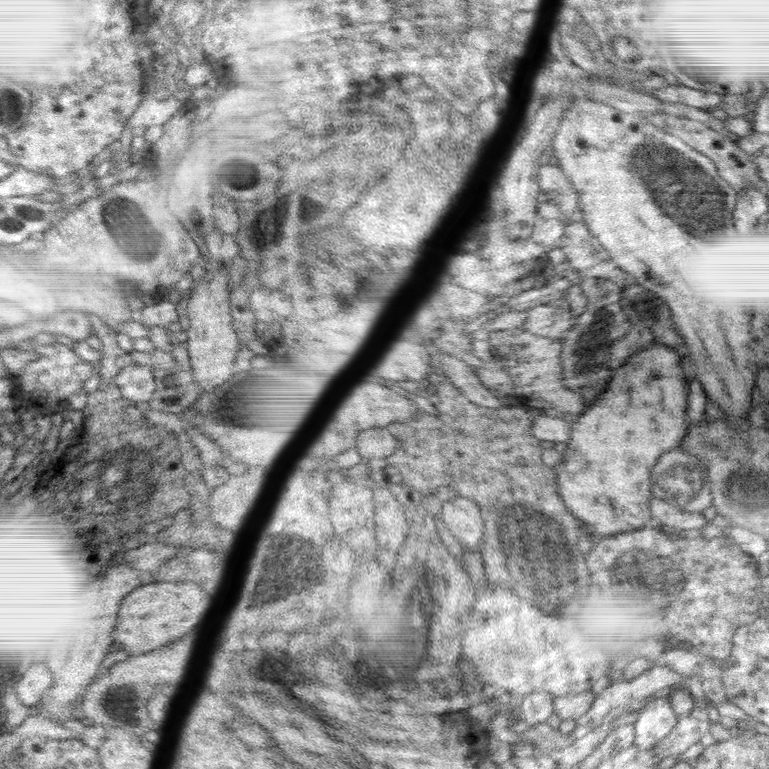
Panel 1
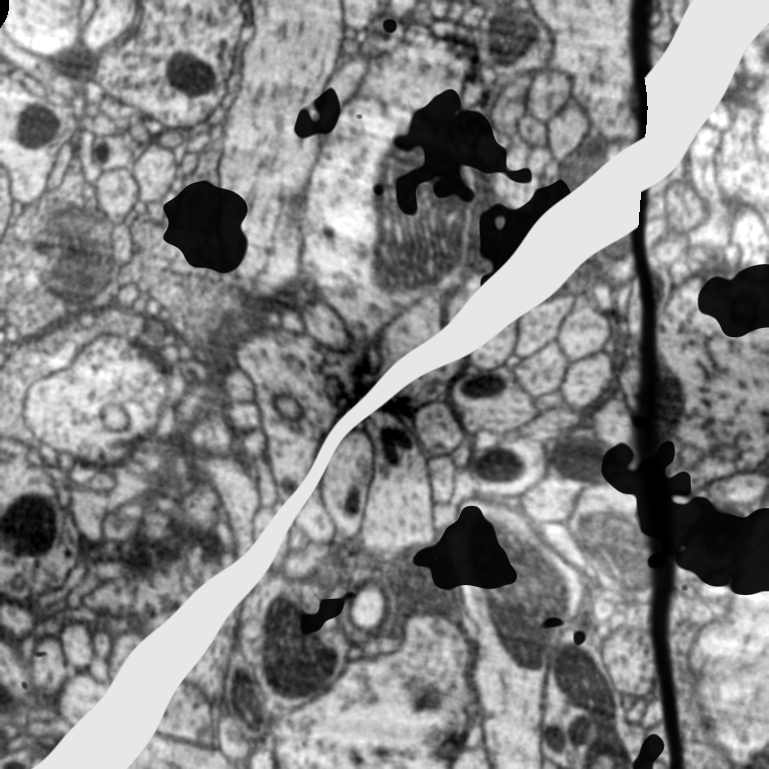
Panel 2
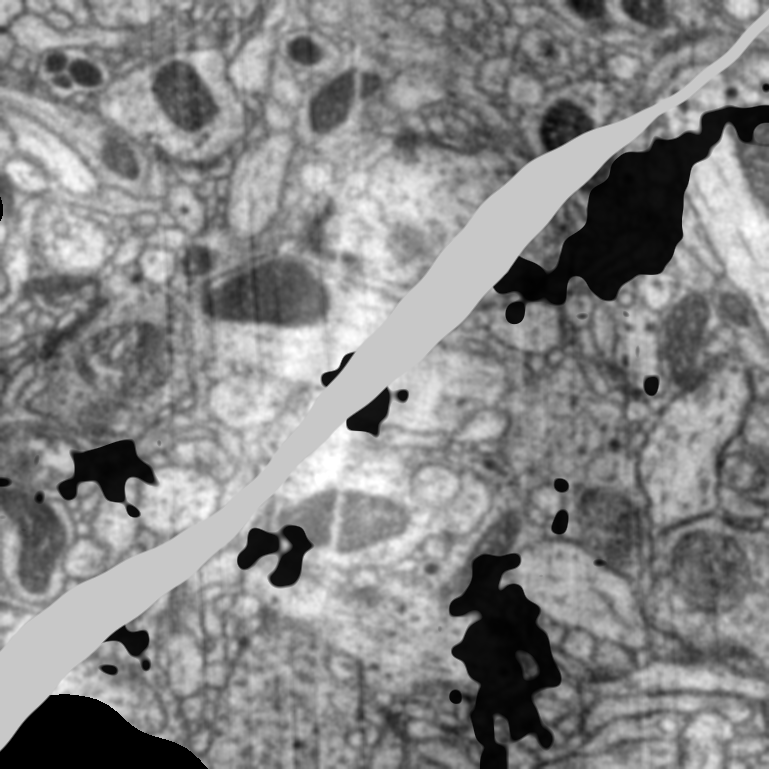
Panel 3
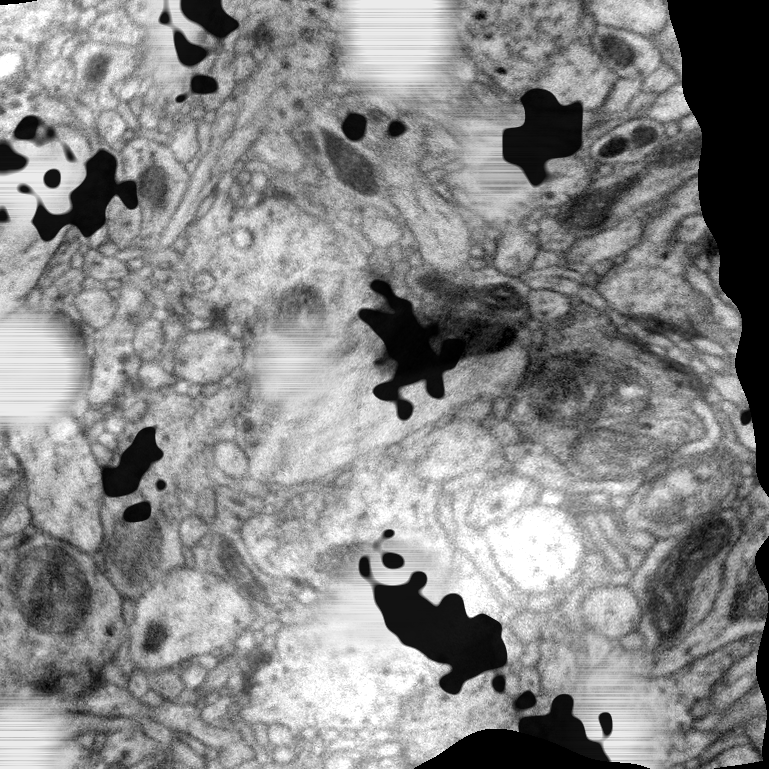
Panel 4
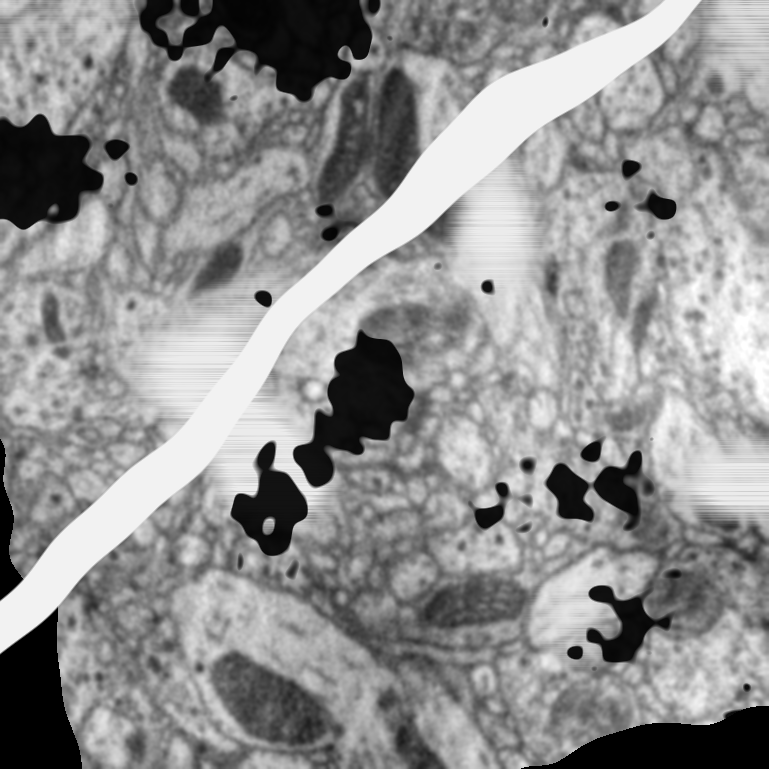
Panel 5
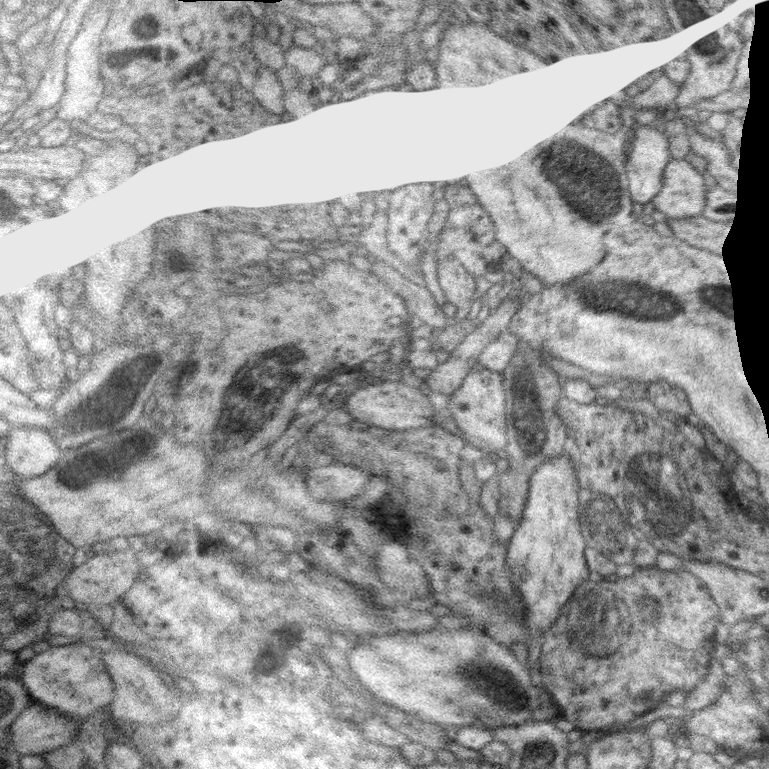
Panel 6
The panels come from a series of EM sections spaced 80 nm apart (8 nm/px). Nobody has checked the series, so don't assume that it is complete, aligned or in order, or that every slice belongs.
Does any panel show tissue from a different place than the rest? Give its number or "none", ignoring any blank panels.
2

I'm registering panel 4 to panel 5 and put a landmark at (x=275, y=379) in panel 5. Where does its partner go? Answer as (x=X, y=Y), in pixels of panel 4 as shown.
(x=252, y=204)

